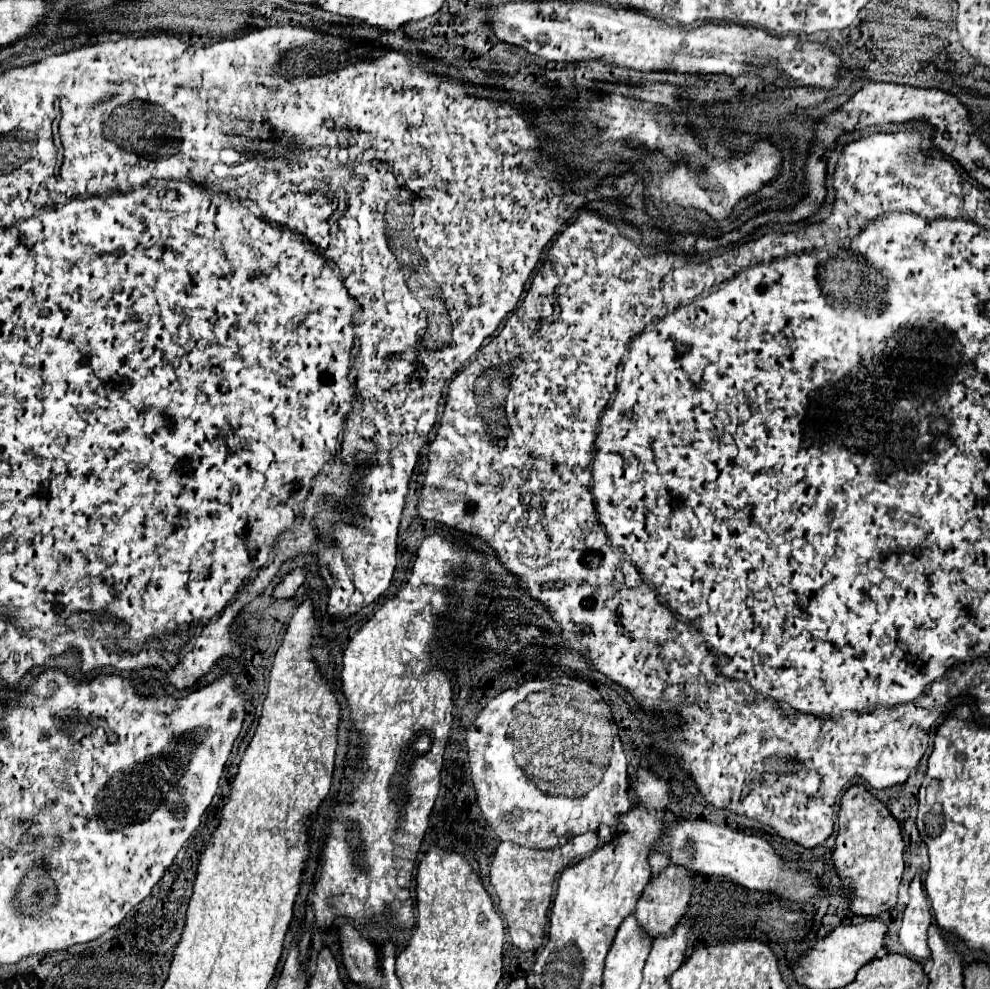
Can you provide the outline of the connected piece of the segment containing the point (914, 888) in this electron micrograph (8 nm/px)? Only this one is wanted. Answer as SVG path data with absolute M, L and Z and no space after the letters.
M917 873L909 887L909 905L903 913L903 925L899 931L899 941L905 947L905 953L909 957L915 957L917 961L929 959L931 951L927 947L927 929L933 921L933 915L929 913L929 897L925 897L921 873Z

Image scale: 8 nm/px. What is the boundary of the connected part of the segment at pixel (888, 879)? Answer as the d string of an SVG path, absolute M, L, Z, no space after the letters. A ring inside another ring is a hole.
M851 785L843 795L833 861L843 879L841 883L851 889L853 913L879 915L897 905L897 889L903 877L903 849L901 823L891 815L887 805L873 797L863 785Z

